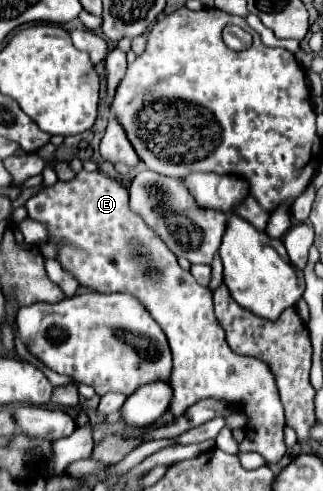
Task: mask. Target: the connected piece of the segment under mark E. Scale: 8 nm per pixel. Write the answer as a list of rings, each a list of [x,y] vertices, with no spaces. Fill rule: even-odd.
[[[81,170],[73,180],[69,182],[57,180],[53,186],[43,188],[35,196],[31,196],[27,200],[27,212],[31,220],[45,222],[49,226],[53,242],[59,246],[57,260],[67,272],[71,272],[79,280],[81,286],[87,286],[101,294],[111,294],[111,292],[133,294],[149,310],[153,320],[163,328],[173,352],[173,374],[169,380],[173,388],[173,398],[169,404],[169,412],[175,418],[185,414],[185,410],[191,404],[203,398],[229,400],[251,420],[249,426],[245,428],[245,438],[239,444],[239,452],[259,452],[269,466],[281,460],[281,456],[287,450],[283,442],[285,418],[283,418],[283,406],[277,394],[273,372],[269,372],[269,366],[263,360],[233,354],[233,350],[227,346],[225,330],[221,328],[221,324],[213,314],[213,300],[211,300],[213,292],[197,284],[191,272],[183,270],[177,264],[175,254],[165,246],[165,242],[149,226],[145,226],[141,216],[131,212],[129,192],[121,182],[113,178],[105,178],[101,172]]]

